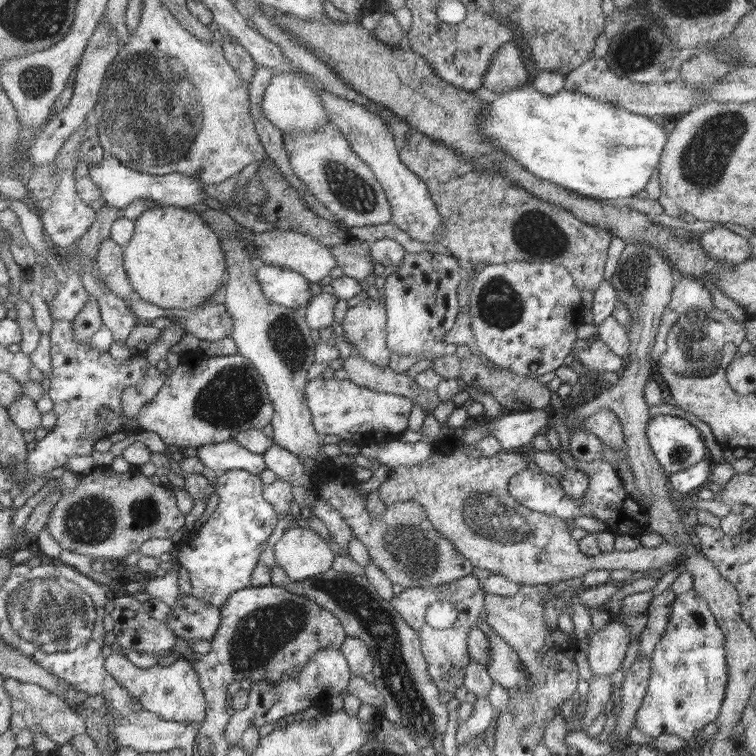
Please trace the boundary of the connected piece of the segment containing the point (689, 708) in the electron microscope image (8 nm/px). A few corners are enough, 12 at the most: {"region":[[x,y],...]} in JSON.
{"region":[[674,600],[635,726],[688,741],[718,719],[724,633]]}

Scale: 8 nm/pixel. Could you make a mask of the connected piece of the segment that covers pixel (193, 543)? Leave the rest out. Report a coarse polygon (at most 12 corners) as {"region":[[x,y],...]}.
{"region":[[259,474],[214,481],[219,504],[175,544],[191,594],[221,608],[253,586],[278,524]]}

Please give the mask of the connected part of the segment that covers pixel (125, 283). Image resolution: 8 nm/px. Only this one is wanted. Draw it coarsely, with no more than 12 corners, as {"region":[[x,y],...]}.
{"region":[[105,239],[97,252],[97,273],[116,296],[132,294],[123,248]]}

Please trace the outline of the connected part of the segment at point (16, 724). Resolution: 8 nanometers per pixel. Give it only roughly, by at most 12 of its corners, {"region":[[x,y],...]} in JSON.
{"region":[[5,679],[13,728],[58,745],[87,729],[63,696]]}

